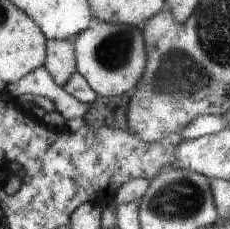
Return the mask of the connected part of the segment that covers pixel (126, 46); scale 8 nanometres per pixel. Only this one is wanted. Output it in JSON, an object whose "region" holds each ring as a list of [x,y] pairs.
{"region":[[[97,20],[76,39],[78,72],[83,74],[99,96],[123,96],[144,79],[149,64],[144,27]]]}

